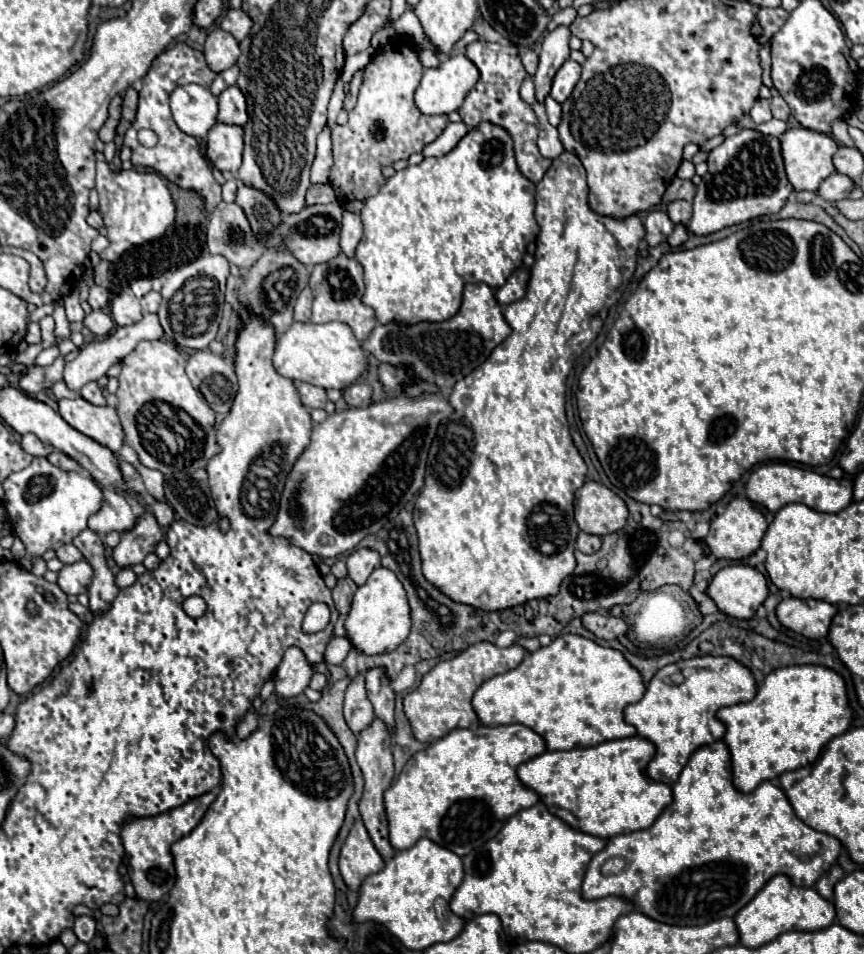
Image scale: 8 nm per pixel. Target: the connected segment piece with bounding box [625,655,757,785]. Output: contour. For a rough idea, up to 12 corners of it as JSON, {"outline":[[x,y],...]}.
{"outline":[[703,655],[659,669],[625,721],[673,785],[723,739],[717,711],[751,701],[753,673]]}

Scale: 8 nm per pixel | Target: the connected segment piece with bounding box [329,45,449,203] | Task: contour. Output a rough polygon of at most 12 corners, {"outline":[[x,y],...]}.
{"outline":[[411,45],[365,67],[357,105],[331,129],[329,183],[363,203],[385,165],[421,153],[447,115],[413,105]]}

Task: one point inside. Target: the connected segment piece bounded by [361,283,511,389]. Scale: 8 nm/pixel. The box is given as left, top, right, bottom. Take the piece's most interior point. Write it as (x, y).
(441, 353)

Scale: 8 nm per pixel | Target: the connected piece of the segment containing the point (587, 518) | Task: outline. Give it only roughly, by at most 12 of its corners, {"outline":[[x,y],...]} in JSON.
{"outline":[[601,483],[575,493],[575,521],[583,533],[615,533],[627,507]]}

